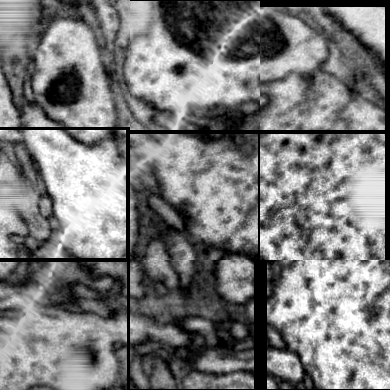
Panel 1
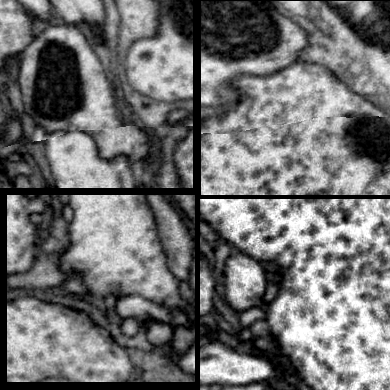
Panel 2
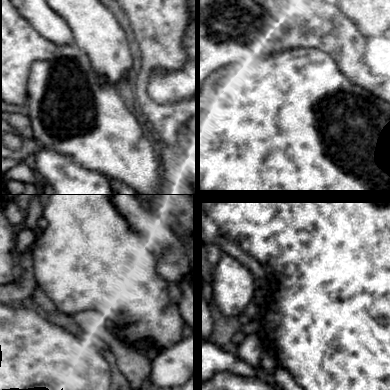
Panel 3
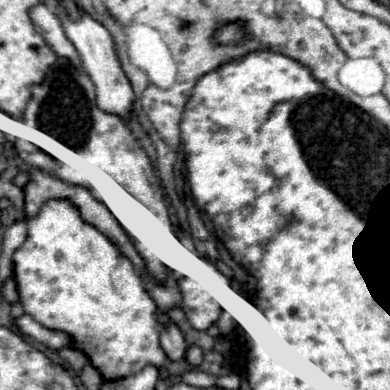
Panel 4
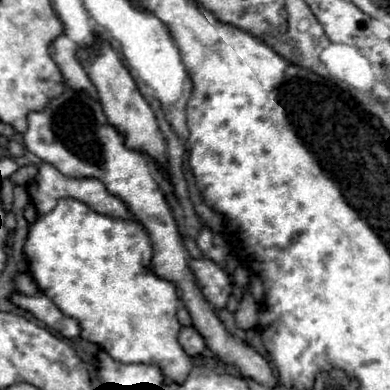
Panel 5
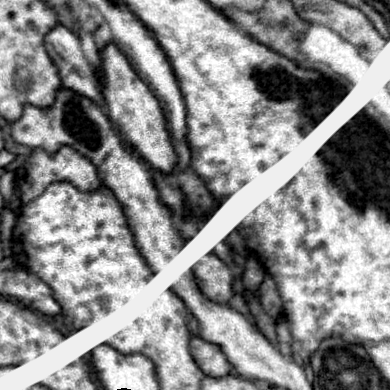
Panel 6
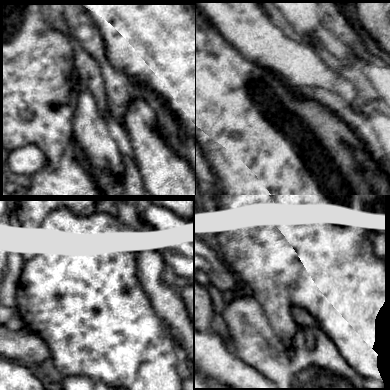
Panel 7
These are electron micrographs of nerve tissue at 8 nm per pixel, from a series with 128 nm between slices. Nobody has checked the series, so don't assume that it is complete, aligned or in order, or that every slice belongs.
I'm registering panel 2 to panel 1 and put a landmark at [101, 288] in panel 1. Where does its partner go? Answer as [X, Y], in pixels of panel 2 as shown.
[116, 281]

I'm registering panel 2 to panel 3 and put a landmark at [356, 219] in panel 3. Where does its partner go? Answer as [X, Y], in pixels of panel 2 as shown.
[360, 218]

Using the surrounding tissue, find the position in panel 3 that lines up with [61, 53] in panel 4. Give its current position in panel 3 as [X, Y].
[63, 56]

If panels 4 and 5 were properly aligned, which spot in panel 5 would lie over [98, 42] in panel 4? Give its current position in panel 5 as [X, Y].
[102, 40]

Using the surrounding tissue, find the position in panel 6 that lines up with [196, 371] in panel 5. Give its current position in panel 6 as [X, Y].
[210, 367]

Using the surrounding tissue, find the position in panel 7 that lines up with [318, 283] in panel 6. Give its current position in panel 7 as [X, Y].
[301, 303]

